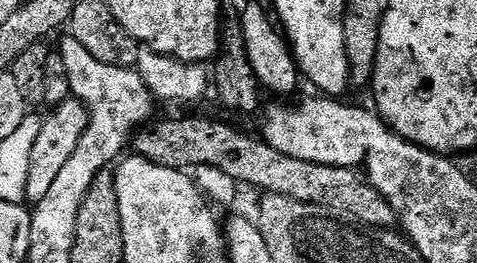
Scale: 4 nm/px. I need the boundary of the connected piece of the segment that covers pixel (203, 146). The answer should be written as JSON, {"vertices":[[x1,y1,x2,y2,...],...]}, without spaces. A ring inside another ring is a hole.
{"vertices":[[196,115,193,119,164,119,161,123,155,123,139,128,134,135,135,154,146,161,154,161,154,165,166,165,179,171,198,165,214,165,214,169,222,169,222,173,234,177,237,185,244,186,245,183,248,187,257,187,260,193,313,203,356,225,385,229,397,226,394,209,359,170,286,157,264,142,263,138,256,136,255,139,220,119,203,119]]}

